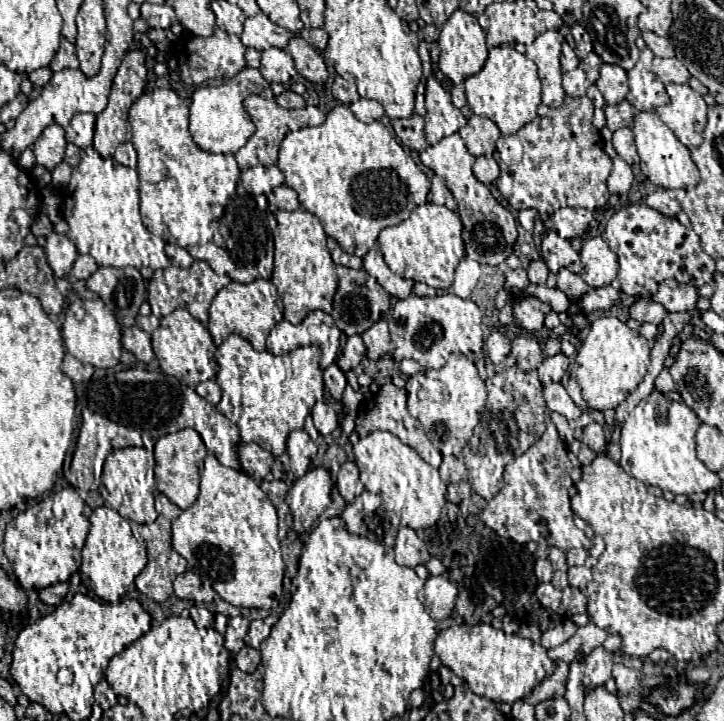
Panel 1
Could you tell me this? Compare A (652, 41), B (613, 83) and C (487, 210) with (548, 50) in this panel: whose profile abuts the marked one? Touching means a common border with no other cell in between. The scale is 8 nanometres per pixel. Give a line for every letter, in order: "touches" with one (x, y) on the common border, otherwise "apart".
A: apart
B: apart
C: apart

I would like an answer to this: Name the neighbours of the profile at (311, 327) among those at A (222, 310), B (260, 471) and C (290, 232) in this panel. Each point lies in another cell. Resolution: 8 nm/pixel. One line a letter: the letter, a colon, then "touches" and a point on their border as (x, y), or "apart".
A: touches (270, 331)
B: apart
C: touches (305, 316)

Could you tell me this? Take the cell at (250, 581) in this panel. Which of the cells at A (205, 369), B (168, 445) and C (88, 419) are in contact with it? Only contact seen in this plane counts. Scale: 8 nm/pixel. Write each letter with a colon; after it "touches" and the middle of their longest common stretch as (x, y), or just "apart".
A: apart
B: touches (199, 483)
C: touches (223, 464)

